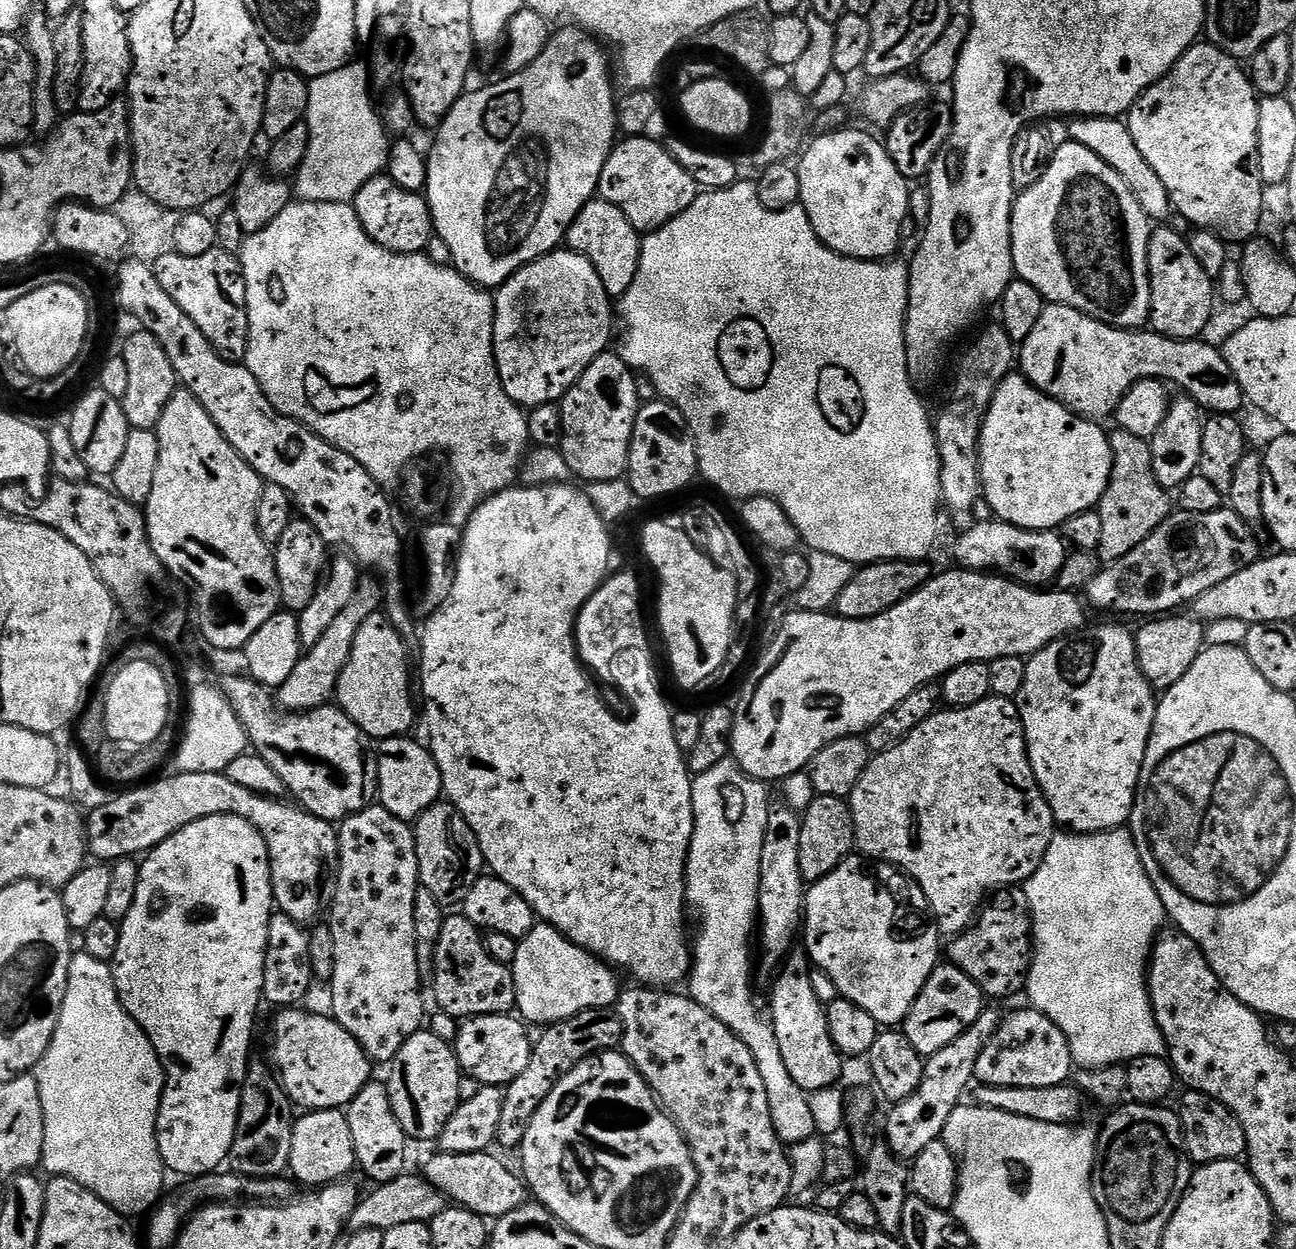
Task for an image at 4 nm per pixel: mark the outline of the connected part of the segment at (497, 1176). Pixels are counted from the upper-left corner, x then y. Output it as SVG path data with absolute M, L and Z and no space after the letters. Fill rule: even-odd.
M437 1151L422 1169L425 1180L430 1182L453 1205L470 1210L485 1218L499 1218L518 1210L526 1202L526 1184L516 1176L491 1151L474 1154L450 1154Z

